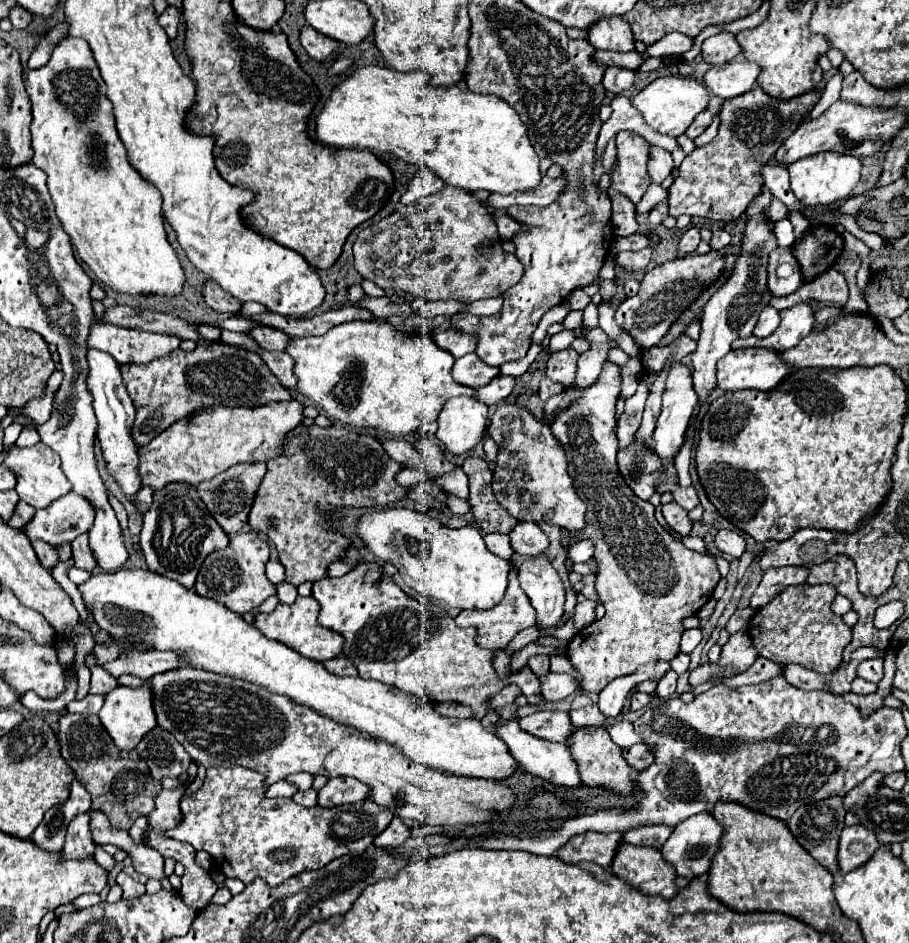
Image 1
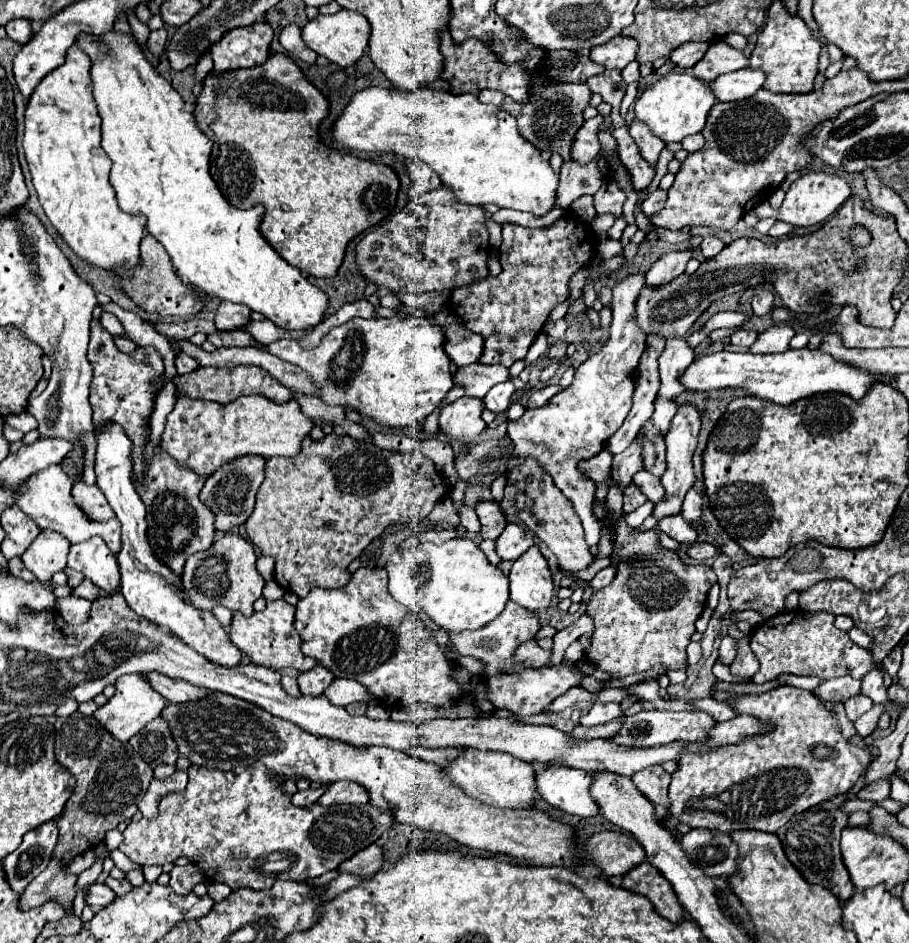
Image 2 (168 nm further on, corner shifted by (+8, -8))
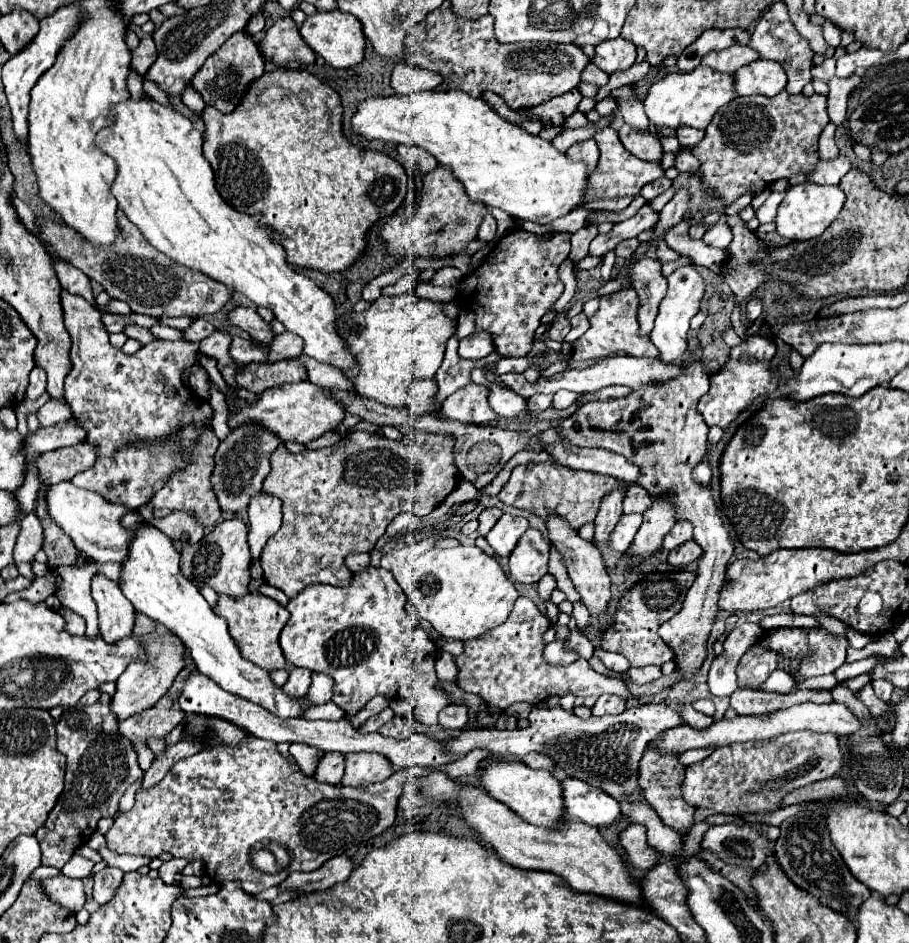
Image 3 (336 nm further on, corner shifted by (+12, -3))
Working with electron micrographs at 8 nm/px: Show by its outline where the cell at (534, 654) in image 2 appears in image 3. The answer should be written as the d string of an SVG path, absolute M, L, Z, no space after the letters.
M555 639L553 643L547 643L543 649L543 657L551 665L569 665L577 659L577 653L565 653L563 651L563 641Z

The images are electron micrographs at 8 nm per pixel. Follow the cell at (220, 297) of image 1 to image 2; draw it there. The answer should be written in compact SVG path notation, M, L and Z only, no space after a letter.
M221 302L217 316L215 316L215 328L217 330L243 330L251 318L251 310L247 306L237 306L235 302Z

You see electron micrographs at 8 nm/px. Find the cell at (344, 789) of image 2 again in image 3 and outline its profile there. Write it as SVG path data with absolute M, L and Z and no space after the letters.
M349 753L351 757L345 763L345 775L341 779L341 785L349 787L367 787L371 783L385 781L395 769L389 761L385 761L379 753Z

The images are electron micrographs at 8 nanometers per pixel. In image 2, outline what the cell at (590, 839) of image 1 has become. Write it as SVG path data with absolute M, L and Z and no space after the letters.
M621 832L593 834L587 842L587 852L607 876L625 876L645 860L643 846Z

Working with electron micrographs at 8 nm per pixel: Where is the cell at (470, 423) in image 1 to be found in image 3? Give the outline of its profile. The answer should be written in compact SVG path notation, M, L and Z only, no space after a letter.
M469 383L467 387L455 391L449 395L441 407L443 417L455 419L455 421L465 421L465 423L475 423L475 425L487 425L493 421L497 415L487 403L487 389L483 385Z

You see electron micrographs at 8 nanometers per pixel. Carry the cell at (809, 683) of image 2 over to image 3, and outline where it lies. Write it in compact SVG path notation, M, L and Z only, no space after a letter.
M873 655L853 663L844 663L834 672L837 682L841 683L863 673L868 673L874 667L877 657L880 655Z

